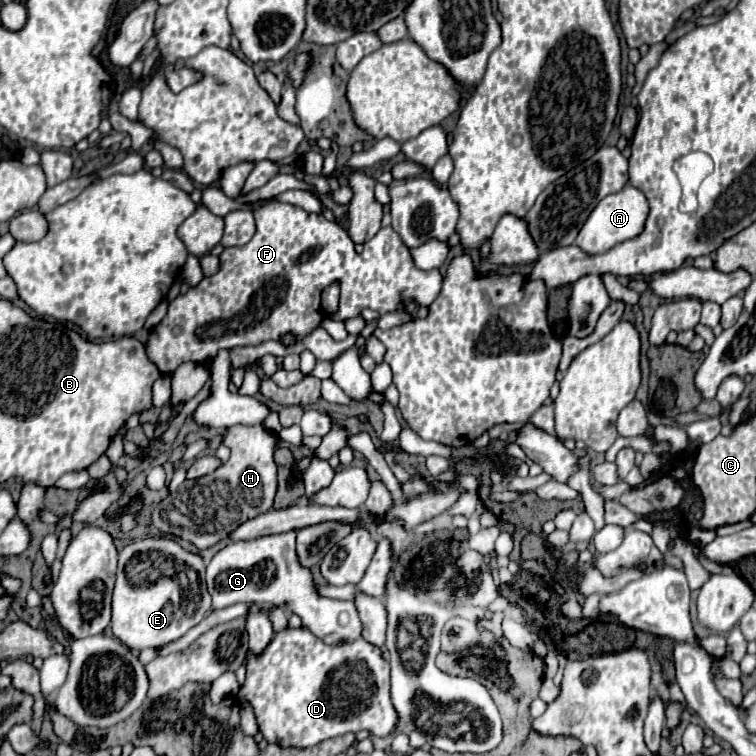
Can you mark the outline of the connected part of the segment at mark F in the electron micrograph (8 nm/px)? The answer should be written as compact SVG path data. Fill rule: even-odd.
M270 199L254 209L254 219L256 235L242 247L226 247L220 253L218 273L204 277L184 295L180 293L170 303L166 317L150 331L146 341L146 355L160 369L160 373L170 375L172 371L176 371L178 365L186 361L204 365L212 361L220 349L230 351L234 347L280 341L288 333L292 333L296 343L300 343L306 335L316 331L326 317L334 321L344 321L358 317L364 309L374 309L380 315L386 315L390 311L398 311L408 299L414 299L416 305L428 307L440 293L440 271L416 269L408 247L404 247L400 235L392 227L382 227L374 239L366 241L364 251L358 253L348 231L344 231L338 223L328 221L322 213L306 213L302 207ZM336 281L340 283L338 311L326 313L322 309L322 291ZM176 327L180 329L178 335L174 333Z

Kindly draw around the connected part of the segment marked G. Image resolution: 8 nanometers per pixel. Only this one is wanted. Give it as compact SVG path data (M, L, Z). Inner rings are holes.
M296 531L258 537L252 541L236 541L220 549L208 563L208 591L212 593L212 609L232 603L276 603L288 613L296 613L302 625L328 643L352 641L360 637L360 617L354 601L326 599L318 595L312 571L306 569L296 553Z

